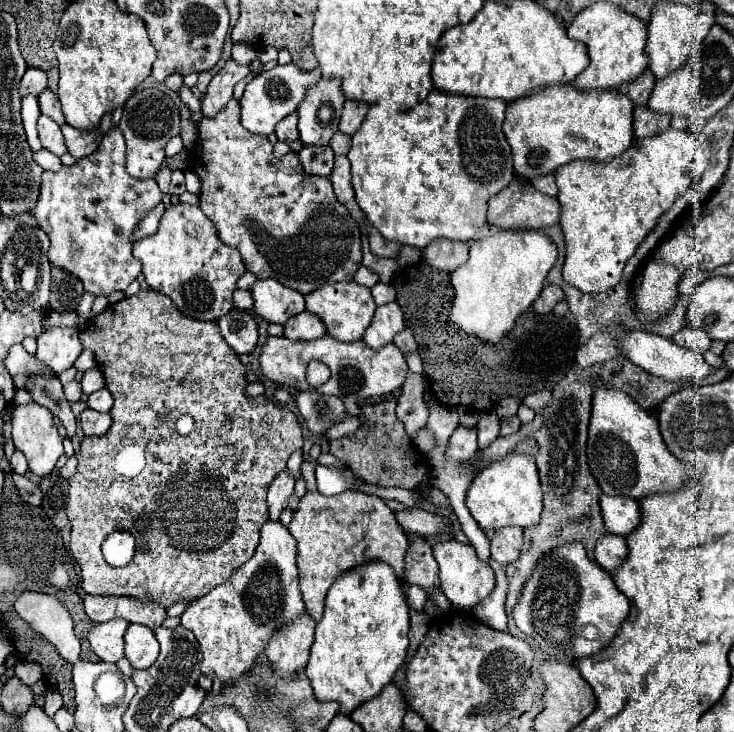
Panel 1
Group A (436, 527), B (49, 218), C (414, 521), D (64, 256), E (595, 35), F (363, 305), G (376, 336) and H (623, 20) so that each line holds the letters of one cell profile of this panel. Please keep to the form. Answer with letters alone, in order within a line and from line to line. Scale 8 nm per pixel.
A C
B D
E H
F
G

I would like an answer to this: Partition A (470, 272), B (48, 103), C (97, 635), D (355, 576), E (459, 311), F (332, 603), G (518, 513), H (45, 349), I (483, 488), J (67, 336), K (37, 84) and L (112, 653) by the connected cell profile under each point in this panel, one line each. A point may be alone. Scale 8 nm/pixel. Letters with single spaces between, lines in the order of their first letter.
A E
B
C L
D F
G I
H J
K

